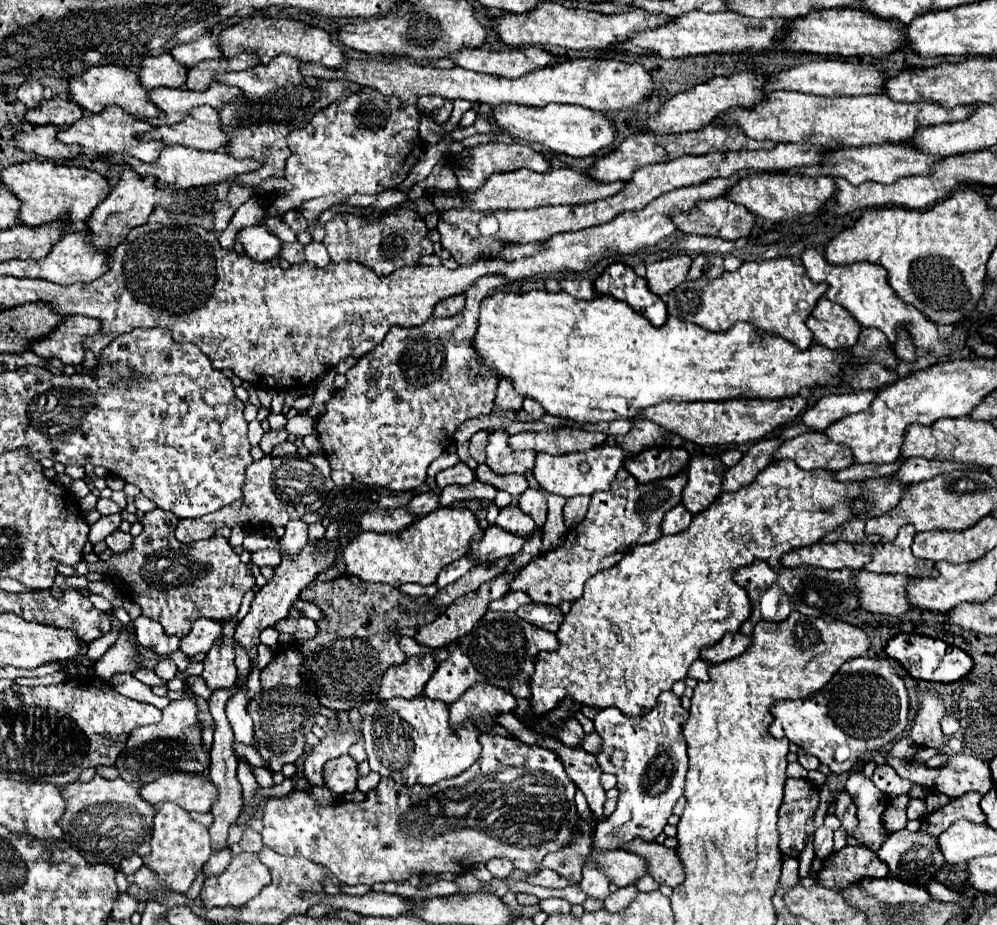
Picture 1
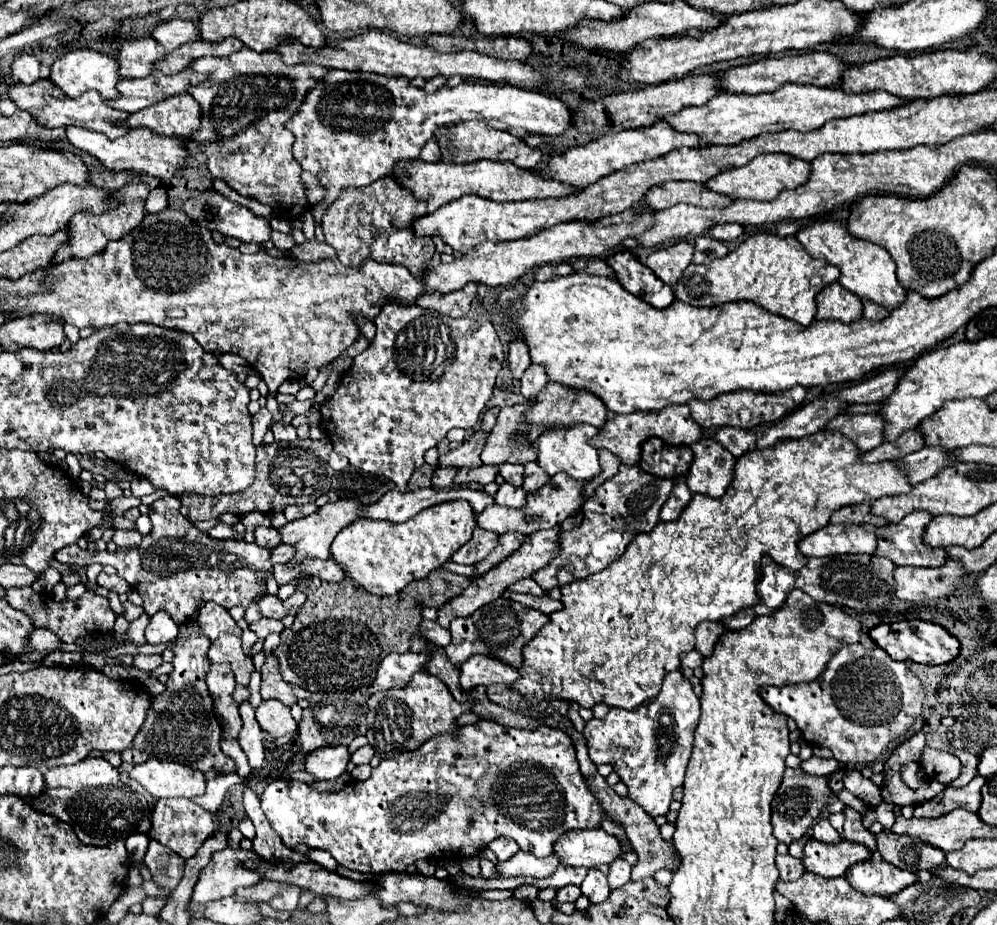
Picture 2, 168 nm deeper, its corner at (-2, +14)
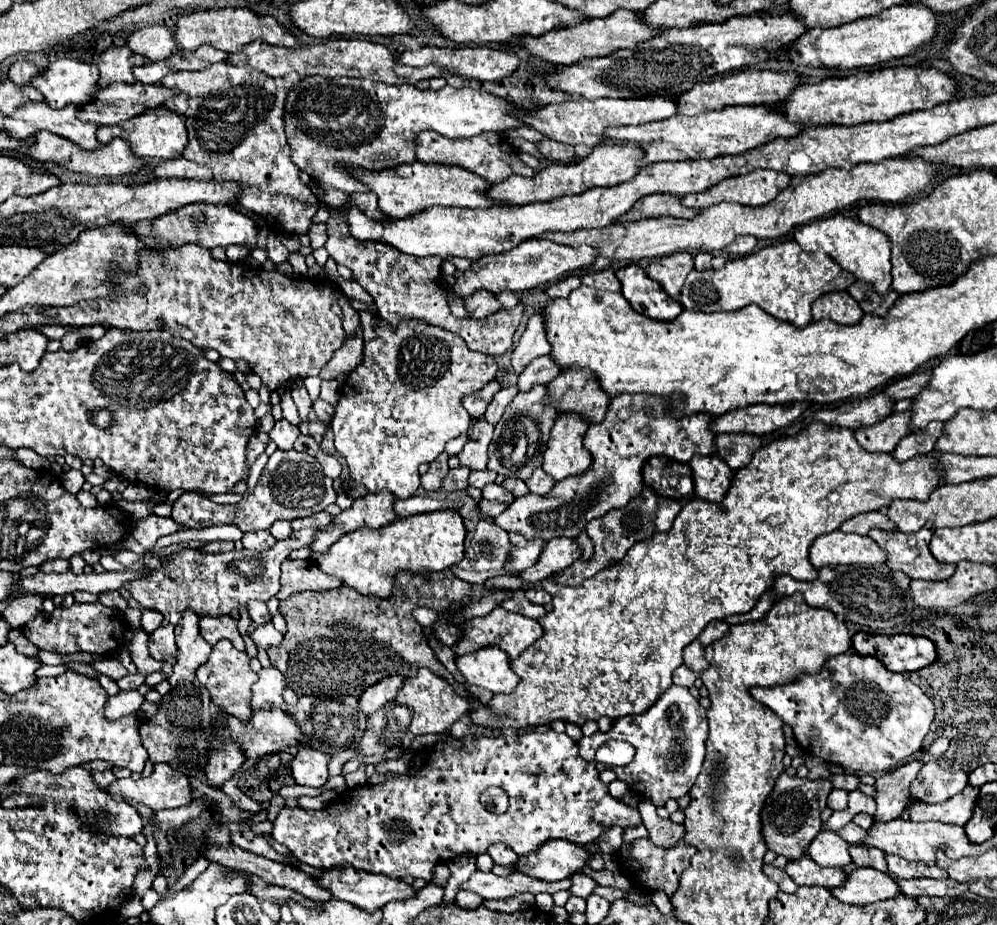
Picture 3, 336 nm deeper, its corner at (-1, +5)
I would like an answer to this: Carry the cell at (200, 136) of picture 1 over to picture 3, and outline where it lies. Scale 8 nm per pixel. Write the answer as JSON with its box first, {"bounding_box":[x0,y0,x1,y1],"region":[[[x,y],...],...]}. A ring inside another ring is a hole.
{"bounding_box":[97,107,187,159],"region":[[[165,107],[147,109],[139,117],[133,117],[129,121],[123,121],[121,125],[109,125],[97,129],[97,139],[101,143],[109,143],[115,137],[123,137],[131,141],[133,153],[137,157],[155,157],[155,159],[175,159],[181,155],[181,151],[187,145],[187,127],[185,127],[185,115],[179,115],[175,111],[169,111]]]}

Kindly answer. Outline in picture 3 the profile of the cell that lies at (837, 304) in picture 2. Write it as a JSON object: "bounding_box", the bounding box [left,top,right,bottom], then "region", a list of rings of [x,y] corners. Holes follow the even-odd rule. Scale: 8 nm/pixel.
{"bounding_box":[811,291,863,325],"region":[[[845,291],[827,293],[819,299],[815,299],[811,307],[813,307],[815,321],[831,319],[831,321],[841,323],[841,325],[857,325],[863,317],[857,301],[853,301],[853,297],[849,297]]]}

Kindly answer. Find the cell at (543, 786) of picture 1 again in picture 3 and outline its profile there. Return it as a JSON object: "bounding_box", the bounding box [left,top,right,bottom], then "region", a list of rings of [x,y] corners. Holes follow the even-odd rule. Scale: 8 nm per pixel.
{"bounding_box":[273,729,641,881],"region":[[[547,729],[543,733],[539,731],[527,731],[527,733],[507,733],[507,735],[501,735],[501,737],[473,737],[473,735],[467,735],[461,739],[463,741],[463,749],[459,747],[453,747],[453,745],[447,745],[447,743],[437,743],[433,747],[427,747],[423,751],[419,751],[411,763],[411,767],[401,773],[401,775],[391,775],[385,783],[379,783],[379,785],[365,785],[365,787],[355,787],[355,789],[347,789],[343,793],[339,793],[327,807],[323,809],[317,809],[317,811],[305,811],[301,809],[299,805],[297,807],[283,807],[279,811],[279,815],[275,817],[273,821],[273,839],[277,843],[283,843],[289,847],[289,851],[303,863],[307,865],[313,865],[313,867],[323,867],[323,869],[333,869],[333,867],[343,867],[343,865],[353,865],[355,869],[359,871],[367,871],[367,873],[383,873],[383,875],[389,875],[393,879],[403,879],[405,875],[411,875],[411,877],[421,877],[425,881],[431,881],[431,875],[433,875],[433,867],[437,863],[447,863],[447,859],[453,859],[457,855],[481,855],[487,851],[489,845],[493,843],[505,843],[509,845],[519,857],[521,855],[529,855],[533,851],[537,851],[541,845],[545,845],[547,841],[551,839],[567,839],[567,841],[575,841],[575,843],[595,843],[607,829],[619,825],[619,827],[635,827],[641,823],[641,817],[639,817],[639,811],[633,809],[633,807],[627,807],[623,801],[617,801],[609,795],[607,791],[607,785],[601,783],[599,779],[599,773],[595,769],[593,763],[585,761],[581,755],[579,755],[579,749],[577,749],[577,743],[567,737],[565,733],[557,733],[553,729]],[[491,785],[497,785],[501,789],[505,789],[505,793],[509,795],[509,809],[503,813],[503,815],[495,815],[495,813],[489,813],[481,801],[479,801],[479,795],[491,787]]]}

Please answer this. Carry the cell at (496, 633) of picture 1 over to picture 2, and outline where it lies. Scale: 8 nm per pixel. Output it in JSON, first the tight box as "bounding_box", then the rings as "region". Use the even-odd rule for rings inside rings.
{"bounding_box":[446,598,548,668],"region":[[[498,598],[498,600],[478,608],[468,618],[454,618],[452,620],[452,624],[450,624],[452,642],[446,648],[448,660],[452,664],[460,666],[472,654],[486,654],[486,656],[492,656],[492,658],[498,658],[498,660],[510,664],[512,668],[520,668],[524,644],[528,640],[532,640],[546,622],[548,622],[546,614],[532,610],[532,608],[526,608],[510,598]]]}

